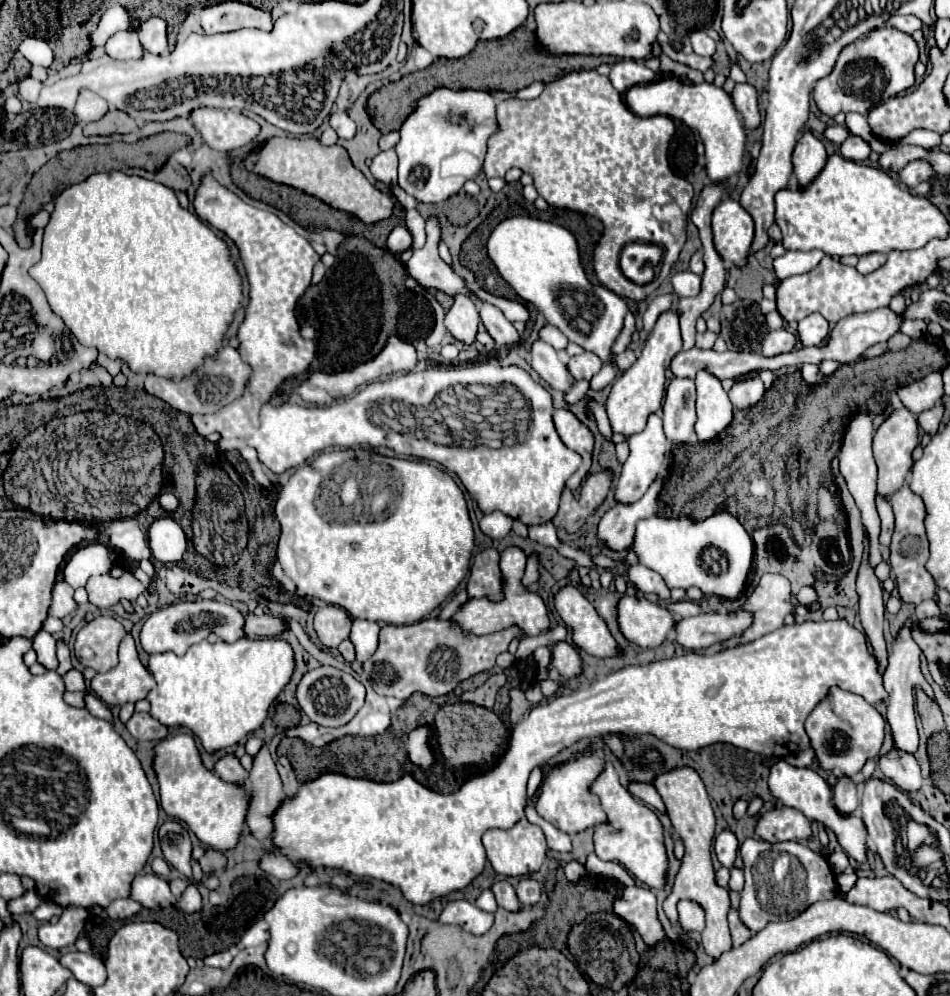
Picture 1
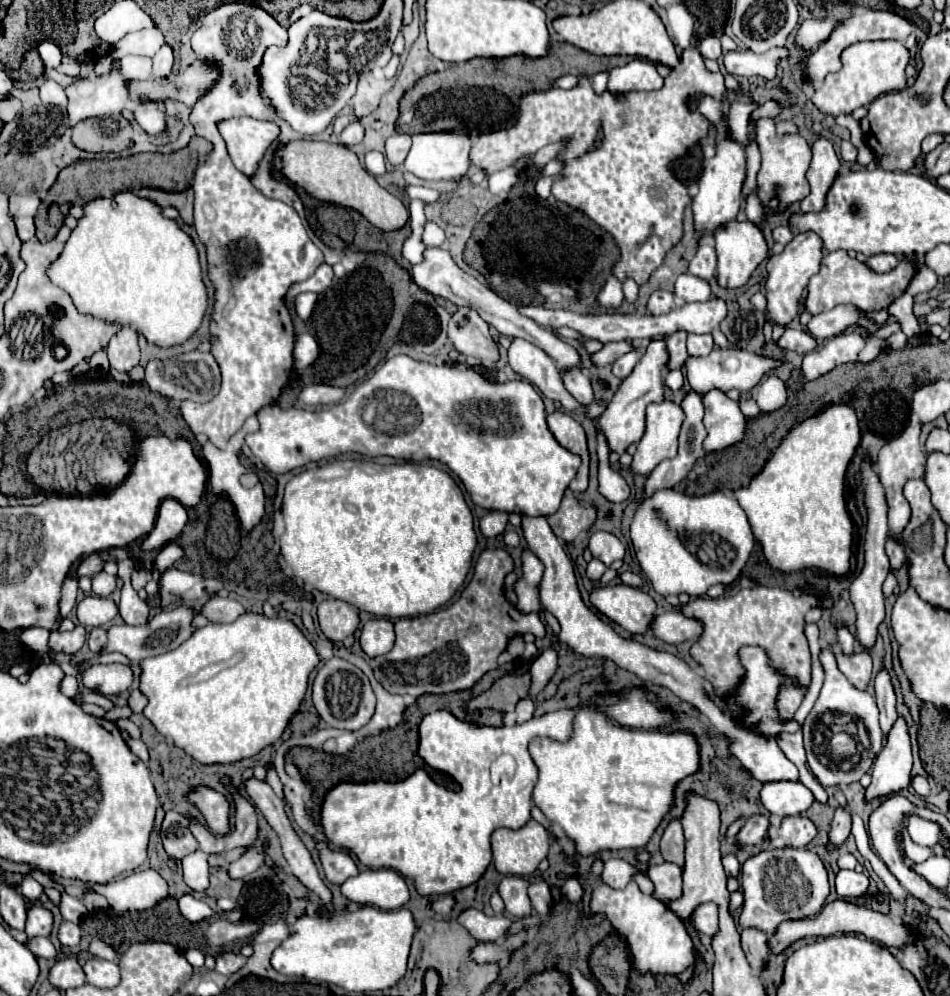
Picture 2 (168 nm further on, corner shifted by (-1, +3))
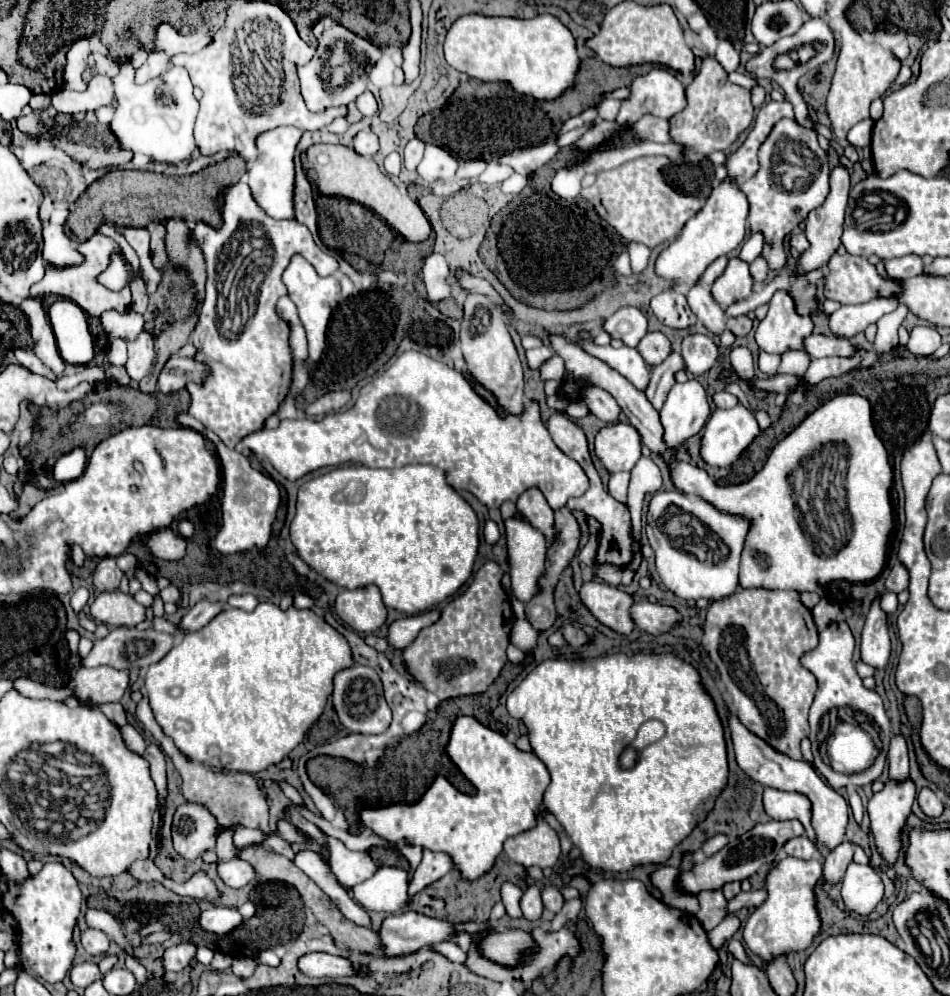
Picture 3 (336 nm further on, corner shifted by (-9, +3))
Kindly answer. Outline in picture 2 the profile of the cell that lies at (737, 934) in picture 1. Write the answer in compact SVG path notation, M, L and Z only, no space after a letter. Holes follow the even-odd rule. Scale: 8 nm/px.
M754 928L742 930L742 950L744 950L752 970L760 974L766 968L766 962L770 956L768 936L760 930L754 930Z

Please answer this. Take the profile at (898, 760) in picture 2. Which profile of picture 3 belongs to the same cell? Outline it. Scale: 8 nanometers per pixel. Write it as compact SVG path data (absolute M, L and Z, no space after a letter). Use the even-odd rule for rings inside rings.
M888 778L884 790L876 792L868 802L874 844L878 846L878 852L888 866L892 866L900 854L900 834L904 830L904 820L910 814L914 798L916 784L912 778Z

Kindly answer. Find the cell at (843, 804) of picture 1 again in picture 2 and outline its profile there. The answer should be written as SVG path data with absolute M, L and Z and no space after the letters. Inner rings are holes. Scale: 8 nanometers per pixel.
M842 806L836 810L834 814L834 820L832 820L832 830L828 834L828 850L834 850L834 848L840 848L846 844L848 836L850 836L850 814L848 810Z

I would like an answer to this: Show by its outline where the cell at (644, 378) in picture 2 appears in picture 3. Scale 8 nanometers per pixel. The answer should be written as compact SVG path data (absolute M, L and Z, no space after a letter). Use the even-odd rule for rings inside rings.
M612 422L606 424L598 434L594 442L596 456L610 472L620 470L632 470L632 466L640 458L642 440L638 430L630 422Z

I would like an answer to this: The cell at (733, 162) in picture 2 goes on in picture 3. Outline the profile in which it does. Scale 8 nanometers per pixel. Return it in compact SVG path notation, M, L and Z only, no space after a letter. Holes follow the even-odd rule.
M726 176L722 182L718 182L718 186L712 188L700 212L686 222L682 234L658 256L656 274L666 280L672 280L674 284L690 286L698 282L700 274L712 260L716 260L722 254L730 254L736 246L740 246L746 232L746 216L748 216L748 200L740 192L738 184L730 176Z

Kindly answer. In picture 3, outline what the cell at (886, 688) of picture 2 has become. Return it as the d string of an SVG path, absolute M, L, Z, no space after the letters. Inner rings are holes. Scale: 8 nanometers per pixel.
M902 734L892 736L888 762L890 762L890 778L904 780L908 776L908 748L906 748L906 738Z

